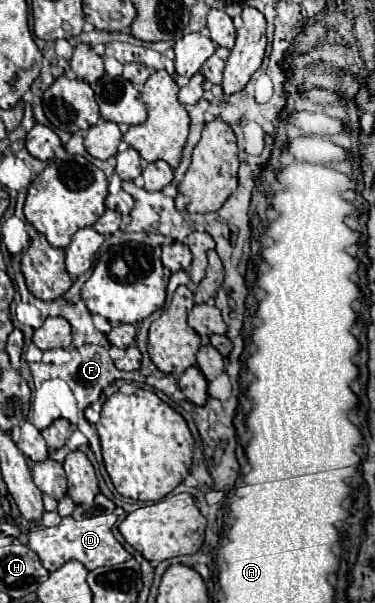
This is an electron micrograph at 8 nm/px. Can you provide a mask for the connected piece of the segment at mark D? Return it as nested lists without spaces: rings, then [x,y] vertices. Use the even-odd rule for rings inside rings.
[[[114,510],[112,514],[102,514],[94,518],[84,518],[84,520],[74,520],[72,516],[62,518],[62,522],[54,528],[40,528],[34,526],[28,532],[28,546],[40,556],[40,562],[48,572],[58,570],[64,566],[68,560],[78,560],[82,562],[88,570],[94,570],[98,566],[114,566],[130,560],[130,552],[114,538],[112,526],[116,518],[122,514],[122,510]]]

